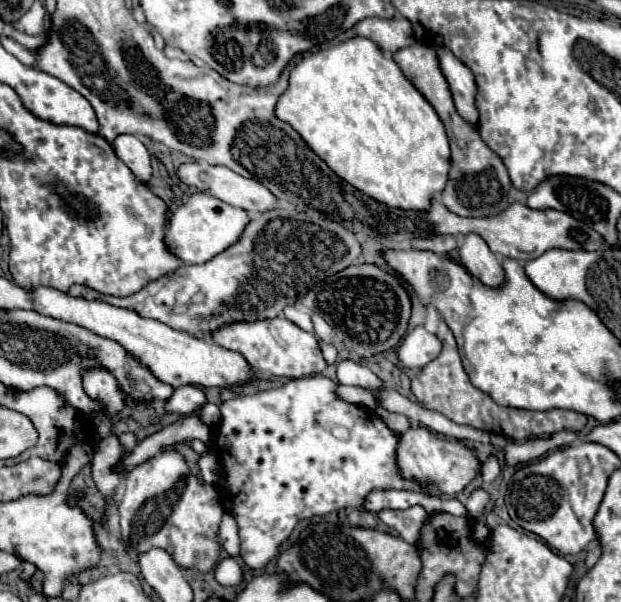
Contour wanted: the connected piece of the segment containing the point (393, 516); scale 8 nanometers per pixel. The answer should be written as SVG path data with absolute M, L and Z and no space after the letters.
M416 505L406 511L392 511L392 509L380 511L378 519L382 523L386 523L388 527L396 529L404 541L418 545L418 535L422 529L422 515L424 515L424 509L420 505Z

